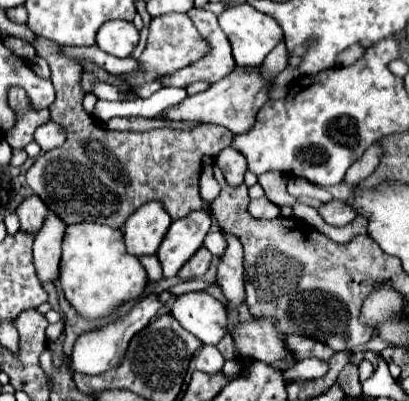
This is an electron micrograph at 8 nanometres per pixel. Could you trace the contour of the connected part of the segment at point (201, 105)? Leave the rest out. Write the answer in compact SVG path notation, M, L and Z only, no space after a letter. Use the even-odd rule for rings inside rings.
M235 68L229 76L215 82L207 92L187 96L175 108L167 108L167 112L163 112L163 116L157 118L171 122L213 122L225 126L235 136L249 132L251 126L255 124L259 108L267 102L267 88L271 86L271 82L265 82L261 78L259 70L261 68Z

